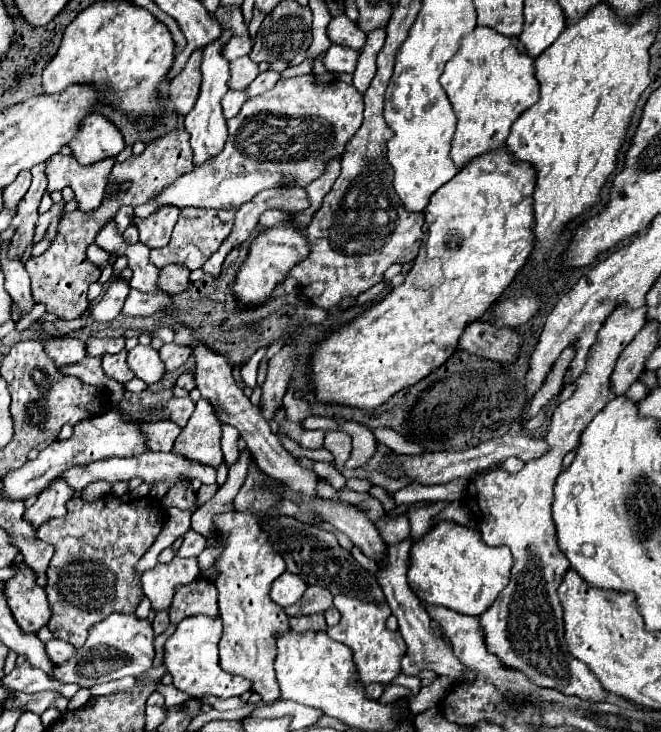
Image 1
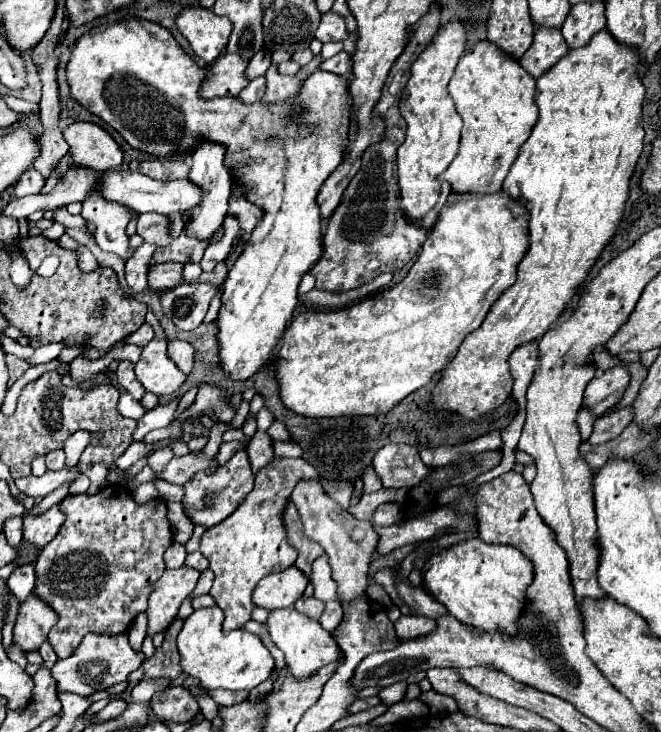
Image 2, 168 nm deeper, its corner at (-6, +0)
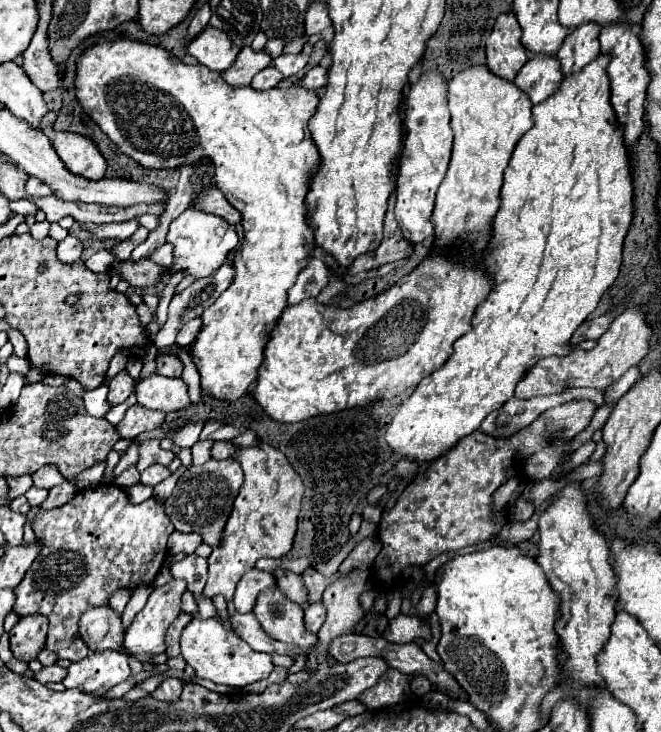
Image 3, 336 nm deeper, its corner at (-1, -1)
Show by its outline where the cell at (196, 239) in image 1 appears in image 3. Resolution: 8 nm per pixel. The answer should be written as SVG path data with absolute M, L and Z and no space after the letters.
M166 244L166 246L160 246L158 250L154 250L154 254L150 254L150 258L158 264L158 266L170 266L172 264L172 246Z

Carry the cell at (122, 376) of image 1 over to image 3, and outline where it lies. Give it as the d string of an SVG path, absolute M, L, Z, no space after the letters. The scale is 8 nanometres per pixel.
M126 370L118 372L118 374L114 376L114 380L108 384L108 390L110 390L110 392L108 392L108 398L110 398L112 406L124 402L124 400L130 396L132 388L134 388L134 380L130 378L130 374L128 374Z

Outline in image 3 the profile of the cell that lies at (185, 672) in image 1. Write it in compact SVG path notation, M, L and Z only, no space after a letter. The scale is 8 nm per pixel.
M196 616L184 628L182 638L180 638L180 646L182 646L182 656L196 670L196 676L208 678L216 684L228 684L228 686L242 688L242 686L252 684L256 680L268 678L270 672L274 670L270 654L262 654L262 652L252 650L242 638L238 638L238 634L232 628L226 628L216 618L202 620Z

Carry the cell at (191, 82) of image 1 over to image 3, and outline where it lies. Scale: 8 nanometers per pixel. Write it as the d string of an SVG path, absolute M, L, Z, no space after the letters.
M246 46L246 48L242 48L242 52L238 54L236 62L234 62L226 72L222 72L222 78L224 78L230 86L236 86L236 88L248 86L248 84L252 82L252 78L254 78L260 70L268 68L270 64L272 64L272 58L270 58L270 54L268 54L266 50L254 52L250 46Z

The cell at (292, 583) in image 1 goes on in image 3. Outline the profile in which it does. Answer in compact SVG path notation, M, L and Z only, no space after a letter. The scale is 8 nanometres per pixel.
M258 568L254 570L248 570L238 586L236 586L236 594L234 594L234 604L236 604L236 610L238 612L252 612L254 608L254 602L256 602L256 596L274 586L276 584L276 578L272 576L272 572L262 572Z

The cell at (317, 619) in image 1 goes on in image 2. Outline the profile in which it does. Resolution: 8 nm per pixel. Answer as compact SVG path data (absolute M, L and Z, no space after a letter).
M301 597L301 599L295 603L295 609L297 609L299 613L307 615L307 617L313 619L313 621L319 621L319 617L323 615L325 603L323 603L323 601L317 601L317 599L303 599L303 597Z

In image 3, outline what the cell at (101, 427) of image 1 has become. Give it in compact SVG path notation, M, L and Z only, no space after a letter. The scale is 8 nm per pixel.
M44 466L32 474L34 486L36 488L52 488L67 481L67 479L54 468L54 466Z

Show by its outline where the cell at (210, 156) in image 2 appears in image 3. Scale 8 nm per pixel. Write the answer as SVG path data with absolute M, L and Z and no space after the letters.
M188 208L170 224L166 242L174 246L174 262L172 266L166 268L166 274L176 274L182 270L186 276L204 278L222 266L228 252L236 248L238 236L236 236L236 230L228 226L224 218Z

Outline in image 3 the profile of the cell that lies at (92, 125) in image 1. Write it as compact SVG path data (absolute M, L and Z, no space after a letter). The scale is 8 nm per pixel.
M56 132L52 146L66 170L90 180L102 180L106 172L106 160L98 152L96 144L80 134Z

